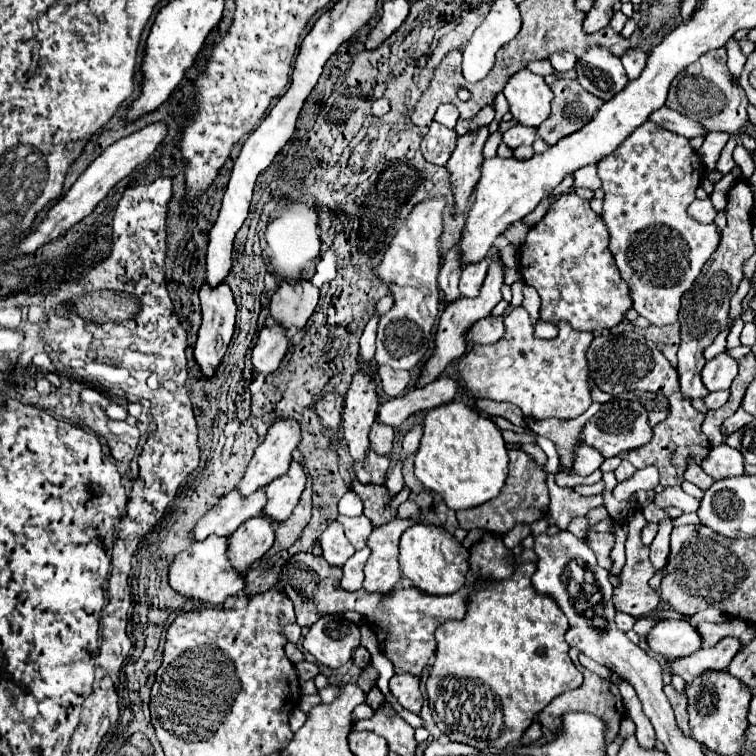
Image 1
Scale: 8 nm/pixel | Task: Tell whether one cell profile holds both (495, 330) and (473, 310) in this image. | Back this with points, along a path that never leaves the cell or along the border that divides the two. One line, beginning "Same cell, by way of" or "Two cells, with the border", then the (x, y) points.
Two cells, with the border (469, 346), (469, 330), (472, 330), (472, 327), (476, 325), (478, 321), (481, 321), (483, 318), (488, 318), (491, 315)

